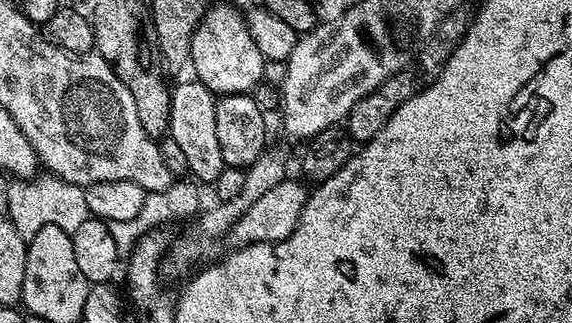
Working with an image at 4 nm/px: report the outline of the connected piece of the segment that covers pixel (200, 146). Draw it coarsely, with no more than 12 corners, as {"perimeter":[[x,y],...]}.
{"perimeter":[[201,81],[172,89],[167,136],[189,174],[214,183],[225,168],[216,98]]}

